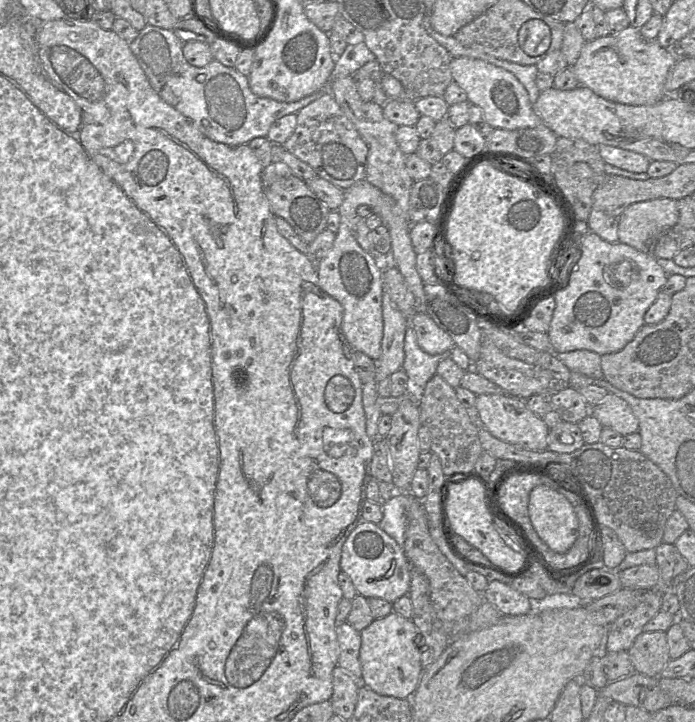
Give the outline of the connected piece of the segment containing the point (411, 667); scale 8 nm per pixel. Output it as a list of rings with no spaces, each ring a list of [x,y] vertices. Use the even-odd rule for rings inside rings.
[[[392,611],[381,619],[375,619],[360,633],[361,685],[382,696],[410,699],[423,673],[418,628],[414,622]]]

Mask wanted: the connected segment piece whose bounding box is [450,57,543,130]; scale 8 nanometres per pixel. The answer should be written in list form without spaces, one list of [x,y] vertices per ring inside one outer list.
[[[456,57],[450,62],[450,71],[453,81],[466,92],[468,101],[483,110],[487,123],[494,129],[517,130],[543,124],[525,87],[507,70],[480,59]]]

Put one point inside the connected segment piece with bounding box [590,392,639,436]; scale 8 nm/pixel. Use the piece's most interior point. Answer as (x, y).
(612, 411)

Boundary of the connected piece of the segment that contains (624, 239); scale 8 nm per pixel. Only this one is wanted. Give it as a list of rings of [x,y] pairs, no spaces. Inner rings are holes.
[[[659,198],[631,204],[617,218],[618,241],[651,253],[655,241],[678,219],[678,200],[675,199]]]

